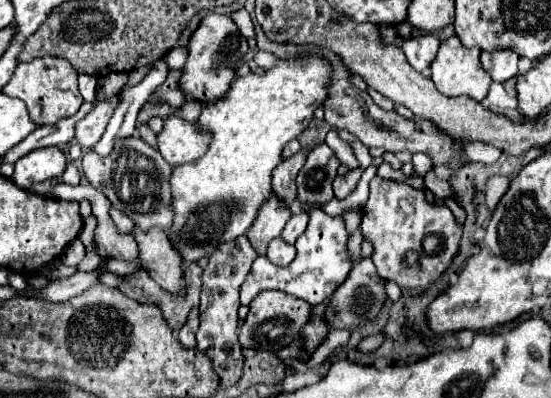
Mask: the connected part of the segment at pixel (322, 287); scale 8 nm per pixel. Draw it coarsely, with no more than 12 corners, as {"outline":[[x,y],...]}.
{"outline":[[310,210],[296,258],[258,256],[242,286],[250,304],[282,290],[326,302],[352,270],[340,216]]}

